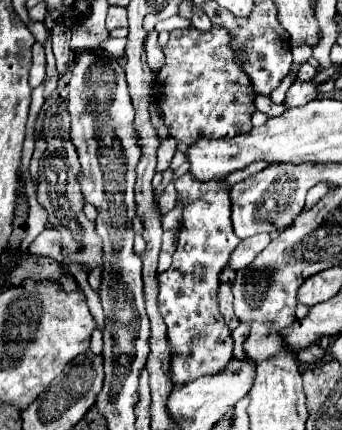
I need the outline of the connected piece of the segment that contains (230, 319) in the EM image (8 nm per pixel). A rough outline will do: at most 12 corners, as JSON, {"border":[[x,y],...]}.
{"border":[[228,284],[218,290],[220,312],[234,330],[240,322],[234,314],[232,290]]}

